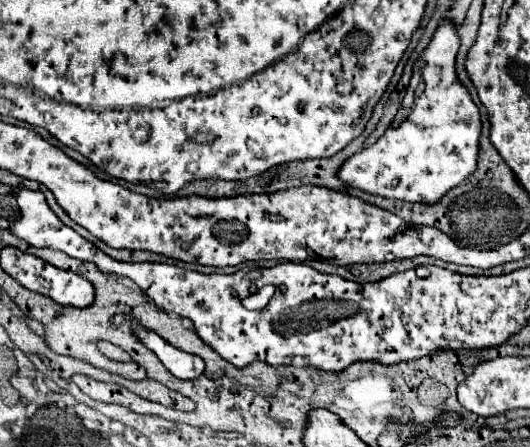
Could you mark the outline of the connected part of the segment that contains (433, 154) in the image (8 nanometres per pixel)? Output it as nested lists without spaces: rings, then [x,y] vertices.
[[[444,18],[416,60],[406,96],[388,130],[370,148],[350,156],[338,170],[338,178],[346,186],[384,198],[436,204],[476,170],[482,120],[478,106],[456,74],[458,48],[456,24]]]

